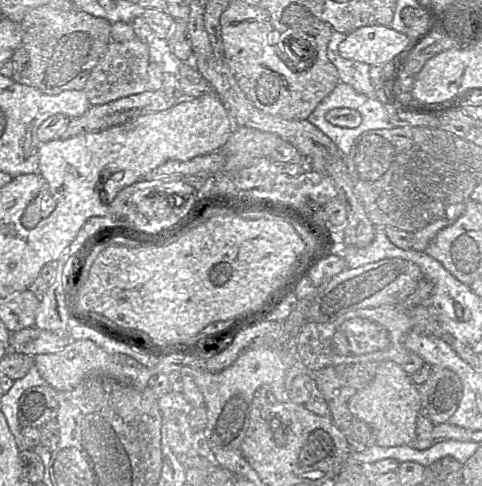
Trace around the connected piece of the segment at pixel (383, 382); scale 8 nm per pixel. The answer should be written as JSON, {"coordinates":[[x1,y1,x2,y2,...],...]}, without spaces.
{"coordinates":[[382,361,371,382,349,400,350,412,368,424,373,443,382,447,410,445,416,439,416,420,421,412,421,400,416,386,398,364]]}

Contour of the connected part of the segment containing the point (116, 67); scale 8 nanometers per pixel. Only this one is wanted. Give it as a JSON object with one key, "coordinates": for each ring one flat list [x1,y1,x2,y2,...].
{"coordinates":[[134,38,129,41,110,41,106,51,93,68,83,91,91,106,109,102,147,91,147,71,150,64,150,46]]}

